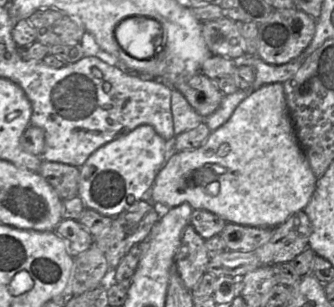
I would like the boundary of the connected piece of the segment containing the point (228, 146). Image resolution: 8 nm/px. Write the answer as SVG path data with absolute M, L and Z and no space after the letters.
M270 83L262 85L247 96L234 110L230 118L218 129L212 131L206 141L195 150L175 152L161 167L150 189L148 200L155 204L160 216L170 208L182 203L188 203L193 209L204 209L213 212L223 218L227 223L235 223L246 226L275 228L283 223L295 212L304 210L312 197L318 177L312 171L307 157L297 139L294 125L289 114L284 94L283 83Z

